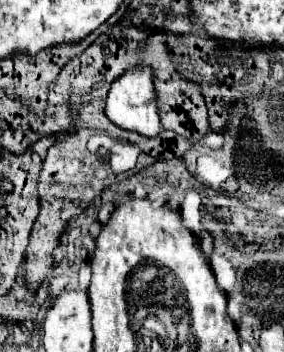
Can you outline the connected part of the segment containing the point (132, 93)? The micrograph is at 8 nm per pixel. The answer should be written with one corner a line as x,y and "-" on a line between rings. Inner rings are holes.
140,67
140,69
130,69
130,73
124,73
118,81
114,81
106,105
104,105
104,115
118,127
136,131
144,137
156,137
160,133
160,121
158,121
158,107
154,101
154,85
152,85
152,75
150,67

